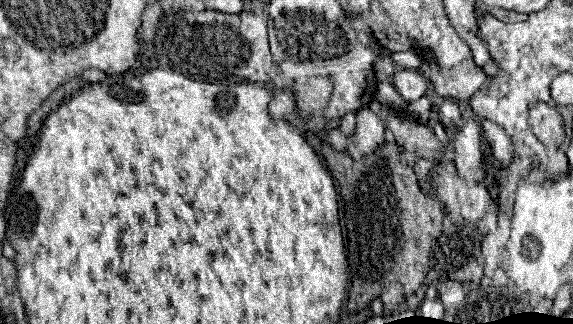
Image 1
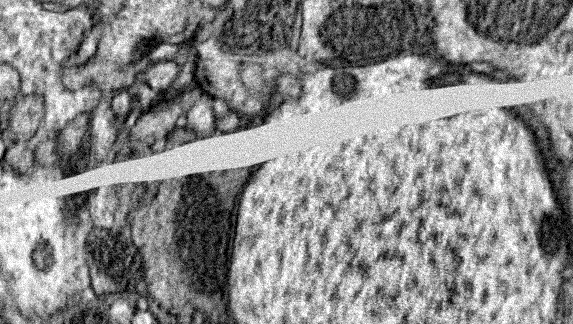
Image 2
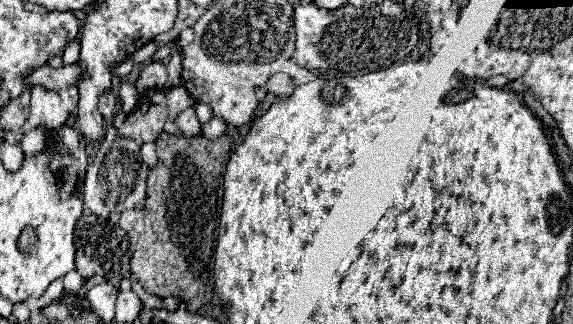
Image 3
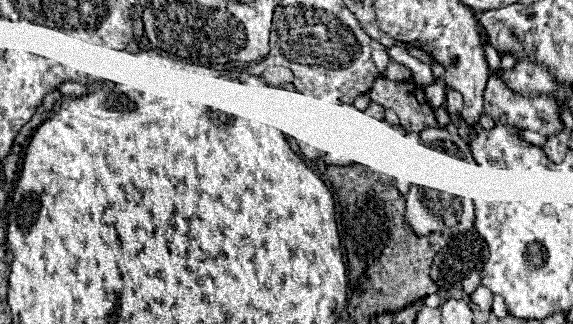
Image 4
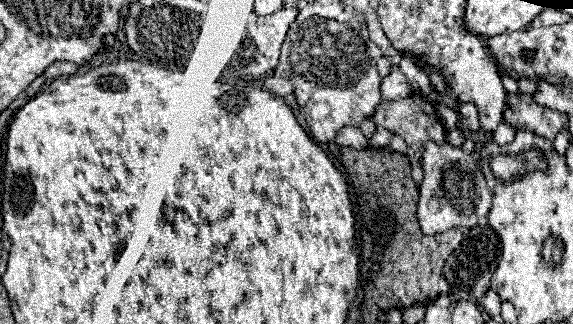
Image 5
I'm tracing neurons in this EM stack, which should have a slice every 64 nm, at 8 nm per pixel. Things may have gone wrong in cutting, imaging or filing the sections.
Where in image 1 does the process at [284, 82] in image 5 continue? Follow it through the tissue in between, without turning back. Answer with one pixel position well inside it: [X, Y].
[281, 107]

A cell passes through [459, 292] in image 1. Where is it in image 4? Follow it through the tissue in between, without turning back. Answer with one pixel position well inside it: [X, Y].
[457, 319]

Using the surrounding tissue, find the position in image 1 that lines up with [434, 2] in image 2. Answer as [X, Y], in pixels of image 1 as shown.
[136, 13]

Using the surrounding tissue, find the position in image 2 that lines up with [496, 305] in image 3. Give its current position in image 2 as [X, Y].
[494, 322]

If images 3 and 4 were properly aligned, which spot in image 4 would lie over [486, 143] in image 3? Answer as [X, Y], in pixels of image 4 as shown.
[93, 151]

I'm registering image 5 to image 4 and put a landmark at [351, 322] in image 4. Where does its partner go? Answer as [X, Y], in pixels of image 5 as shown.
[361, 315]

